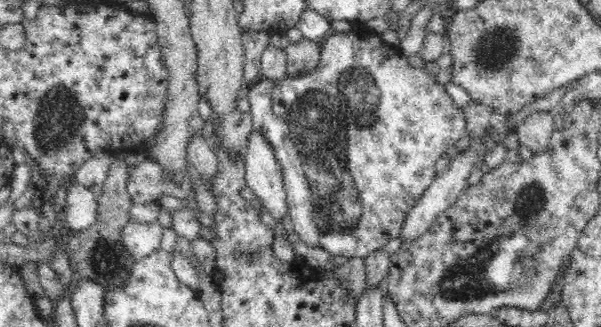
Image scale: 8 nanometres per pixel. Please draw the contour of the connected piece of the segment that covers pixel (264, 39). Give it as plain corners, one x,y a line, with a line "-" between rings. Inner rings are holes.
265,31
245,32
242,43
245,48
243,81
251,85
261,80
260,67
263,51
270,45
271,34

